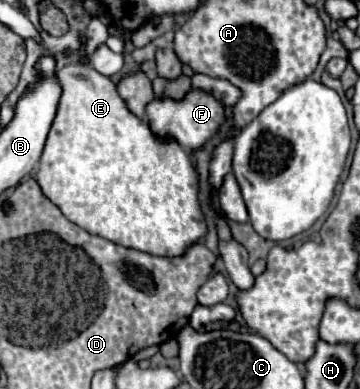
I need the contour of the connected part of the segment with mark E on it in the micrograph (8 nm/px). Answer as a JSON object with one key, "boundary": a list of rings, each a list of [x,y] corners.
{"boundary":[[[79,60],[79,62],[73,62],[73,64],[65,66],[63,70],[59,70],[57,78],[61,82],[63,94],[61,94],[61,100],[59,100],[59,108],[57,108],[57,116],[53,120],[51,132],[47,136],[47,144],[43,148],[39,170],[35,172],[35,180],[39,182],[43,194],[55,206],[59,206],[61,212],[71,222],[75,222],[77,226],[85,228],[91,234],[99,234],[99,236],[103,236],[103,238],[107,238],[111,242],[117,242],[121,246],[127,246],[127,248],[135,248],[135,250],[141,250],[141,252],[147,252],[147,254],[153,254],[153,256],[169,256],[169,258],[173,258],[173,256],[183,256],[193,244],[199,244],[205,238],[205,234],[207,234],[207,222],[205,222],[205,216],[203,216],[199,200],[197,200],[197,196],[199,196],[199,174],[193,168],[193,164],[189,160],[189,154],[177,142],[163,142],[157,136],[153,136],[151,130],[149,130],[149,124],[143,122],[143,120],[139,120],[137,116],[133,116],[127,110],[125,102],[117,94],[117,86],[107,76],[99,74],[89,64],[89,60]]]}

